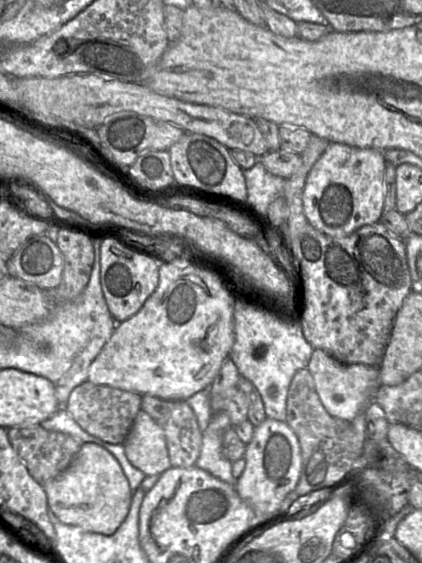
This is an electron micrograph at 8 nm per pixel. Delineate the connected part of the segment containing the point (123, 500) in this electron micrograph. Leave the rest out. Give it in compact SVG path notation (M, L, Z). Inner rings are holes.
M84 443L68 468L43 488L48 507L63 524L105 536L116 532L131 506L132 491L122 467L109 451L95 443Z

